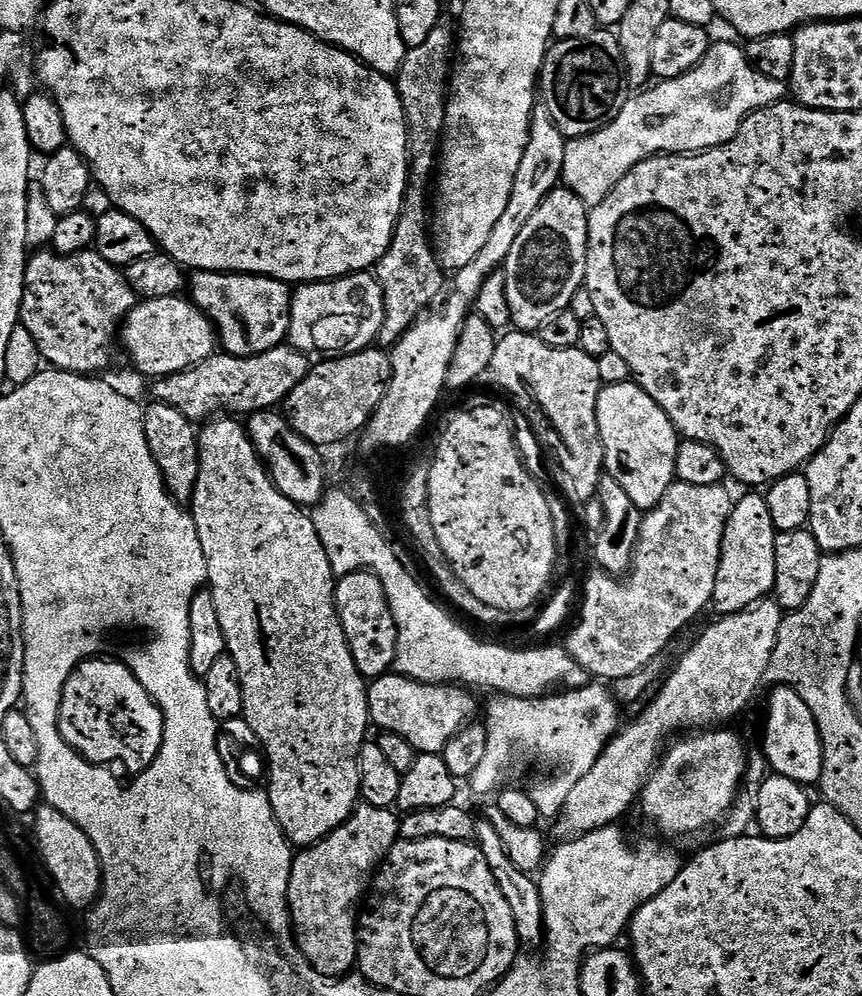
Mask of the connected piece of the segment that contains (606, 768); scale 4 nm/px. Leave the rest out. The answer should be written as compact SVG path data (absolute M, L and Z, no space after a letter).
M772 598L761 600L746 612L716 618L697 638L696 645L667 673L652 705L629 728L627 725L616 733L615 738L604 747L598 762L594 762L590 774L583 776L570 790L558 817L564 838L611 828L619 816L631 810L632 804L634 808L648 777L656 771L666 745L677 735L675 732L679 728L712 730L742 715L748 703L755 698L760 683L765 683L784 618L785 613Z

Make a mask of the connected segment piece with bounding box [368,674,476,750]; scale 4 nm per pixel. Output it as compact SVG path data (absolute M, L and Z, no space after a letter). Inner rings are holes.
M389 674L368 684L368 714L376 716L420 716L420 740L428 750L443 750L450 738L473 719L476 700L469 689L450 684L423 684L408 676Z

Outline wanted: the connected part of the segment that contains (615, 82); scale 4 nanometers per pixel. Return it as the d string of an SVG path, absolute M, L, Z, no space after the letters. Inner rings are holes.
M598 30L590 38L553 43L544 57L538 88L565 137L588 136L602 130L618 118L630 95L619 35L612 30Z

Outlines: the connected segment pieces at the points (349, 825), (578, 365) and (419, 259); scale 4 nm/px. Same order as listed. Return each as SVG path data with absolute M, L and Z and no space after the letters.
M361 803L342 827L335 828L326 839L307 845L293 855L288 883L288 910L292 914L292 926L300 949L318 974L344 978L351 973L348 972L351 968L353 971L357 967L358 909L373 887L378 866L384 863L388 851L400 839L400 821L401 817L391 808L375 808Z
M519 330L505 331L497 339L492 360L500 360L500 356L512 356L516 372L520 372L520 376L524 376L524 380L528 380L528 384L536 388L536 396L540 396L540 400L544 400L544 408L552 412L548 420L556 420L556 424L560 424L560 429L556 432L564 432L561 440L568 440L568 444L572 444L576 460L580 460L580 464L584 464L584 468L592 472L592 480L601 480L605 475L606 465L596 413L602 385L595 358L578 346L566 350L546 346L539 335Z
M400 216L394 238L378 265L378 279L384 291L384 321L378 337L381 345L395 346L412 329L422 313L437 303L436 295L446 288L444 275L445 269L434 247L430 220L404 220Z

